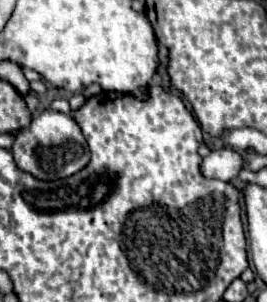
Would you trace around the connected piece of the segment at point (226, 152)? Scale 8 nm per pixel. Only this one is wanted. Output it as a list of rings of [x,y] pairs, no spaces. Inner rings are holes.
[[[221,147],[211,151],[201,163],[201,173],[205,177],[217,177],[221,181],[231,181],[239,175],[239,171],[245,167],[245,159],[239,151],[231,147]]]

